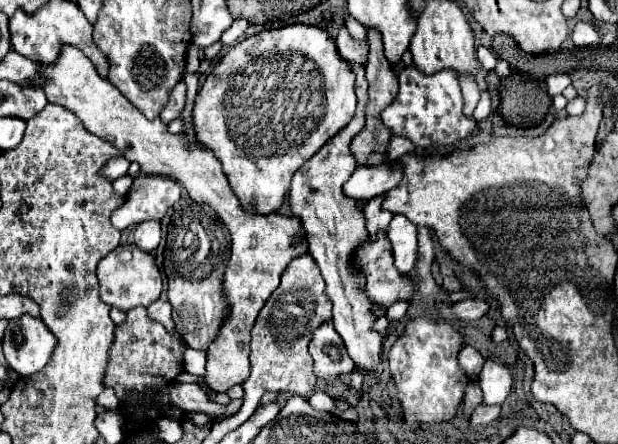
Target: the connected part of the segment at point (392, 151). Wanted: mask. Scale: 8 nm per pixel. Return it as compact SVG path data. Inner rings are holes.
M393 135L393 139L389 139L389 157L391 159L399 159L405 153L413 153L415 145L411 141L407 141L405 137L397 137Z

